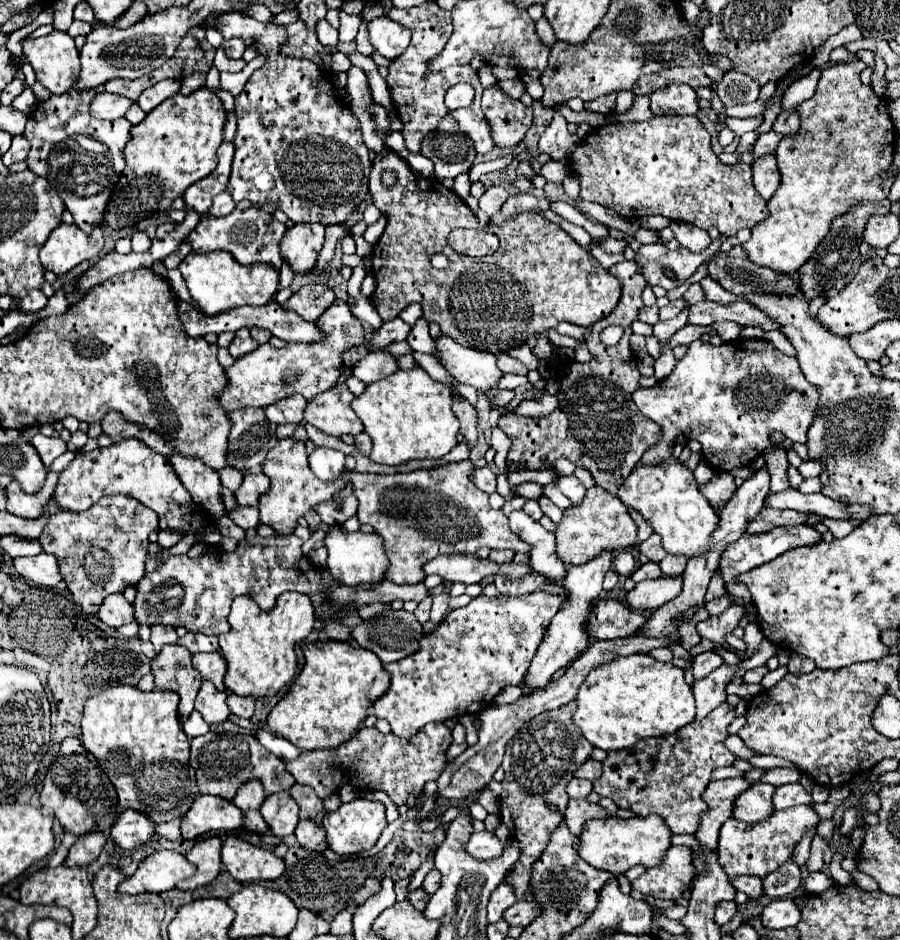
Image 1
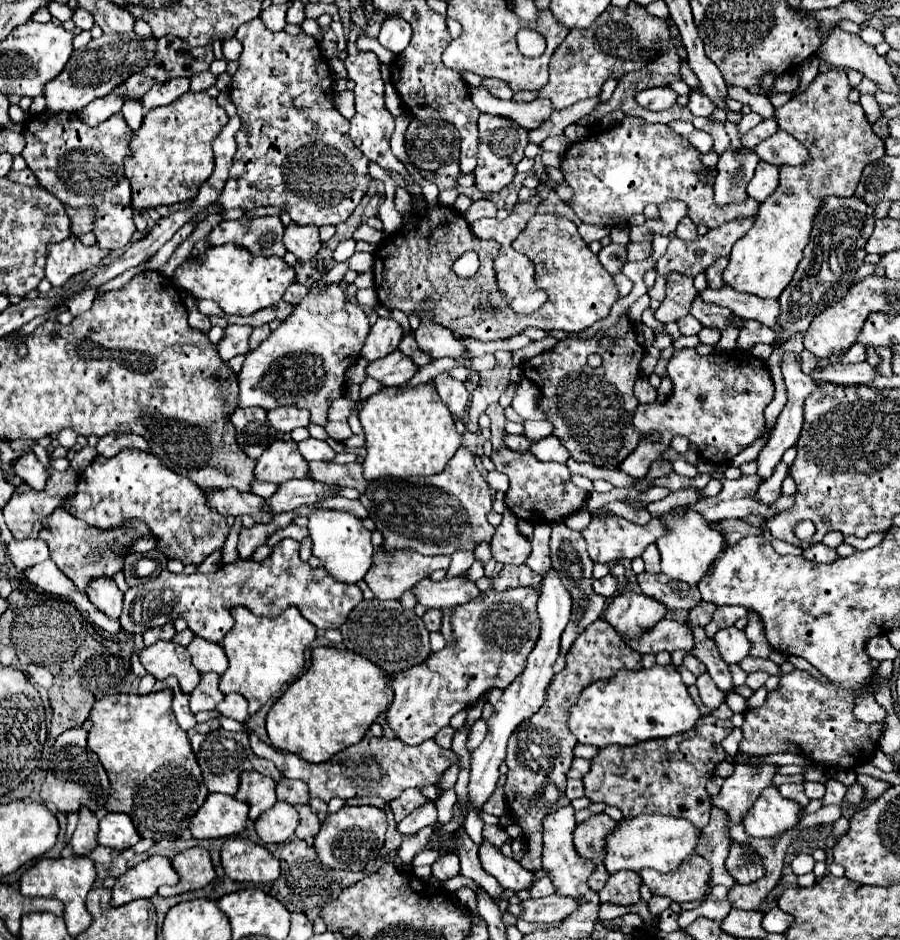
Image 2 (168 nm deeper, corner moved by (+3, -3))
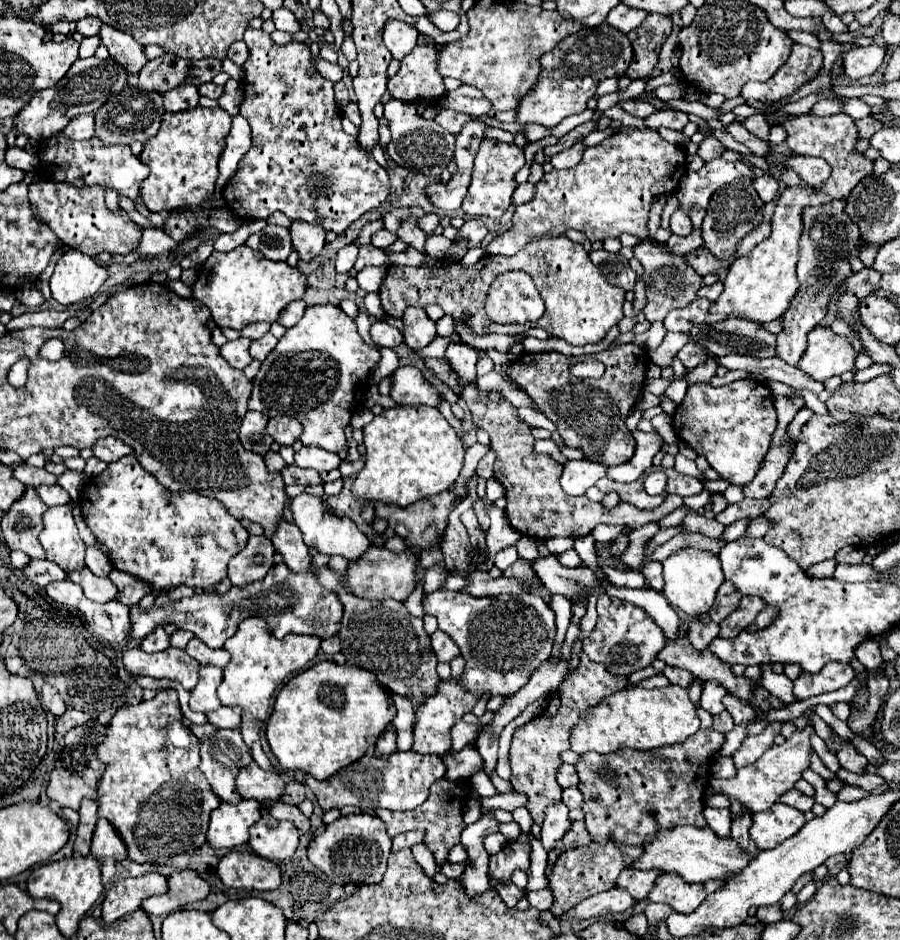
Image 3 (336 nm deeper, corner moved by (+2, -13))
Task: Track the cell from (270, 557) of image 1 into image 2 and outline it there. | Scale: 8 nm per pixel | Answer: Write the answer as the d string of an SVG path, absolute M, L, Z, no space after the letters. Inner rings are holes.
M284 539L260 563L236 561L230 565L222 565L216 573L210 575L176 575L164 569L150 583L150 591L138 591L138 587L130 587L124 593L124 611L120 615L120 625L132 635L142 635L144 629L160 627L172 623L174 619L184 619L194 635L220 643L222 637L230 631L232 607L244 605L254 615L278 617L288 605L296 605L300 613L312 625L316 625L316 629L338 629L348 619L348 613L362 601L360 587L344 585L334 577L328 577L322 567L310 567L310 563L300 559L298 551L300 541Z

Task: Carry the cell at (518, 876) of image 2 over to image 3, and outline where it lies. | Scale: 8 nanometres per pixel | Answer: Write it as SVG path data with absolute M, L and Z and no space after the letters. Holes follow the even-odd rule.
M549 889L531 891L531 893L527 893L527 897L529 897L531 907L535 907L535 909L539 909L539 911L547 911L547 909L551 909L553 903L555 903L555 897L551 895Z

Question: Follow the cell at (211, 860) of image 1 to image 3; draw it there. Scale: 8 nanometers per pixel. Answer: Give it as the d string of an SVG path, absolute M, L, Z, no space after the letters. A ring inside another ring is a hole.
M177 871L173 877L169 877L169 891L163 895L147 897L141 903L141 909L147 915L169 915L187 903L205 899L209 895L209 889L209 883L201 879L197 871Z

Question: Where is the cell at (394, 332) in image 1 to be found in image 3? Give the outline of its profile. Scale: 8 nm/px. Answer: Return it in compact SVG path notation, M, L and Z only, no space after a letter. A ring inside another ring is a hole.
M373 321L371 329L369 329L369 335L379 347L397 347L397 345L403 343L401 331L395 329L393 325L385 323L385 321Z

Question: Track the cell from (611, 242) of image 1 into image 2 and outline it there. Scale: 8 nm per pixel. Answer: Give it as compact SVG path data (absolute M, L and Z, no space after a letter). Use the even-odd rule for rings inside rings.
M628 243L628 261L642 261L650 255L652 243Z

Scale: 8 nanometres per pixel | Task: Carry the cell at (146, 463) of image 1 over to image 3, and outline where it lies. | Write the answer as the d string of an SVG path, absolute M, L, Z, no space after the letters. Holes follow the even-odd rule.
M125 455L115 463L109 463L101 475L87 481L85 493L79 499L83 517L91 533L101 543L101 551L113 563L115 569L135 575L139 581L151 587L151 593L169 593L179 585L193 589L211 589L221 579L227 577L227 563L237 551L247 545L249 533L239 519L229 515L223 503L193 493L179 493L177 501L171 501L173 493L165 489L153 475L149 475L135 459L135 455Z

